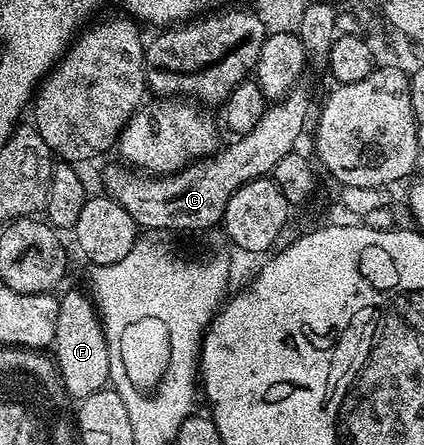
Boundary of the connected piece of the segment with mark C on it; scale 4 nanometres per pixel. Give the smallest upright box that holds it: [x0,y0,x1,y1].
[102,85,312,233]

